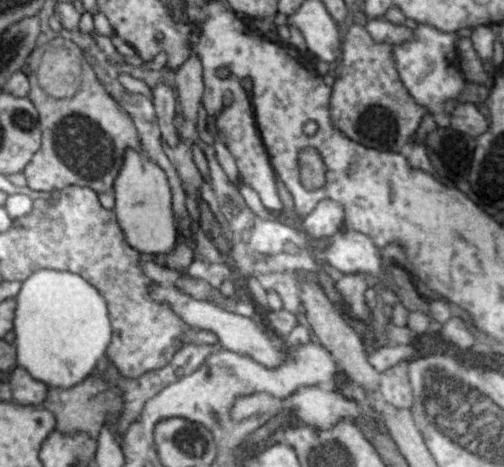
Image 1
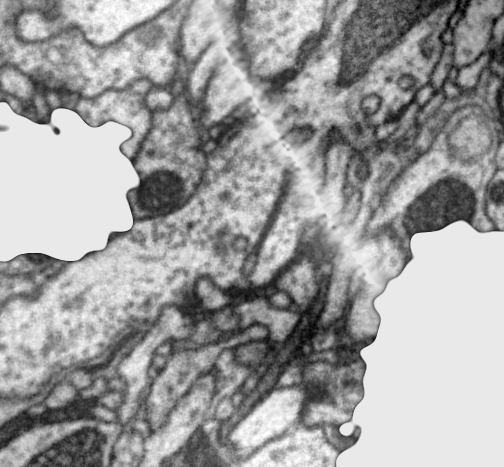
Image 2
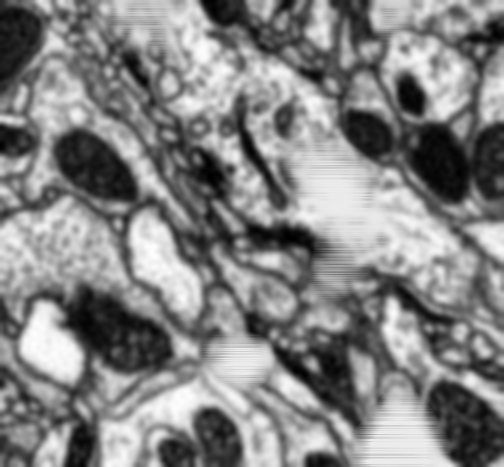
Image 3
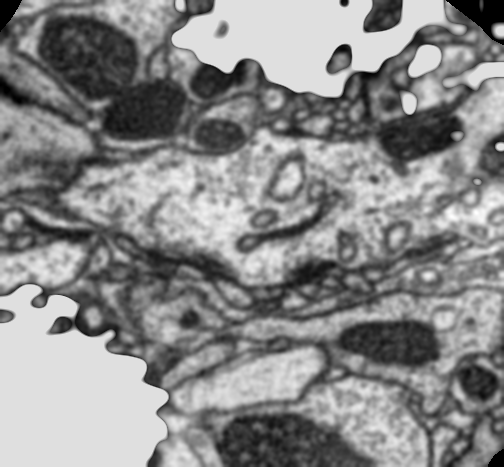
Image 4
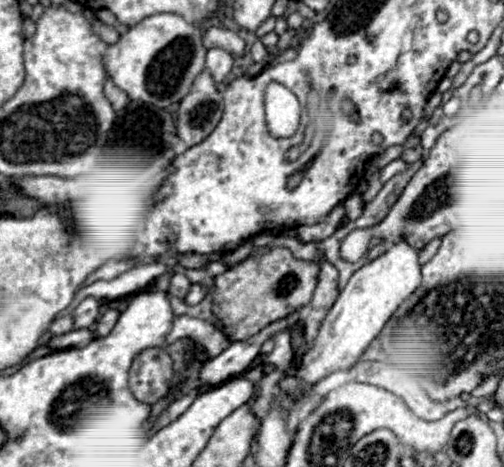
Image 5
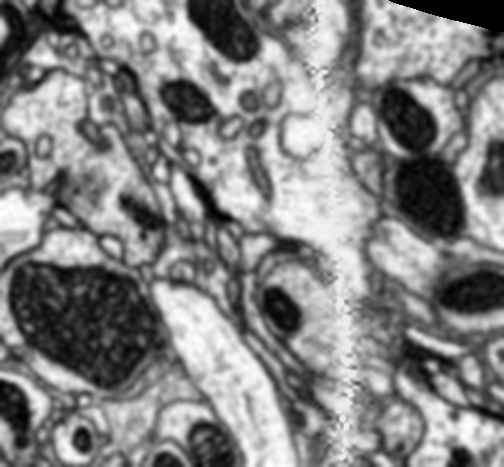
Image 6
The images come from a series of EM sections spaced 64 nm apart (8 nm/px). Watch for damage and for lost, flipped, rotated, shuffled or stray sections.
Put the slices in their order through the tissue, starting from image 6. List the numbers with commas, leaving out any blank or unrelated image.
6, 5, 4, 3, 2, 1

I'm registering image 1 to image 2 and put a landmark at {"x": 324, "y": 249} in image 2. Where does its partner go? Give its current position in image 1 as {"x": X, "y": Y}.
{"x": 209, "y": 176}

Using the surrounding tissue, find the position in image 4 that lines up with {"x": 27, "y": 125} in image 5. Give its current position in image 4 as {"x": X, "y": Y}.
{"x": 76, "y": 34}

